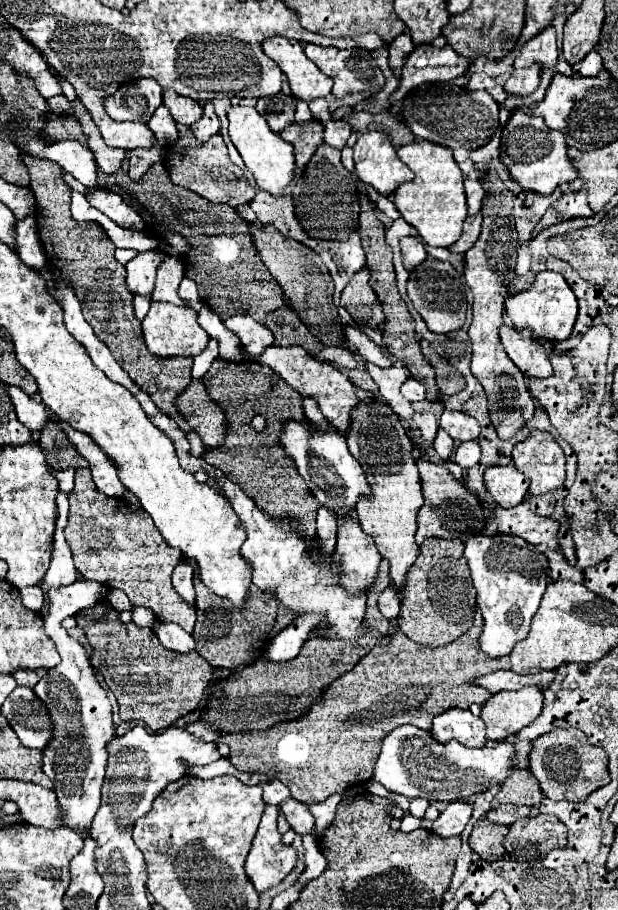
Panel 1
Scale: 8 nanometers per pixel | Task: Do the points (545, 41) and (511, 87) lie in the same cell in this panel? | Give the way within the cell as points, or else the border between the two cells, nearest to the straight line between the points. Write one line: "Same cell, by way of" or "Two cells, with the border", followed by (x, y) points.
Two cells, with the border (514, 68), (527, 68), (530, 67), (532, 64), (539, 64), (539, 67), (541, 67), (541, 69)

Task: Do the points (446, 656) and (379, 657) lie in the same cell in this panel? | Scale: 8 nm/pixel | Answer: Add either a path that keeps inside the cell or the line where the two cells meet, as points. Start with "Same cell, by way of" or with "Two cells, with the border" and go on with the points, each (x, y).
Same cell, by way of (395, 669)

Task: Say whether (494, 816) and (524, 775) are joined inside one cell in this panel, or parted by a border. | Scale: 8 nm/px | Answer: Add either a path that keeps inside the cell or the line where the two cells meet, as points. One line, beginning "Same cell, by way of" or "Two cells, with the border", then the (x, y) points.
Two cells, with the border (492, 809), (496, 809), (497, 807), (499, 807), (499, 805), (505, 803), (512, 803), (531, 807)

